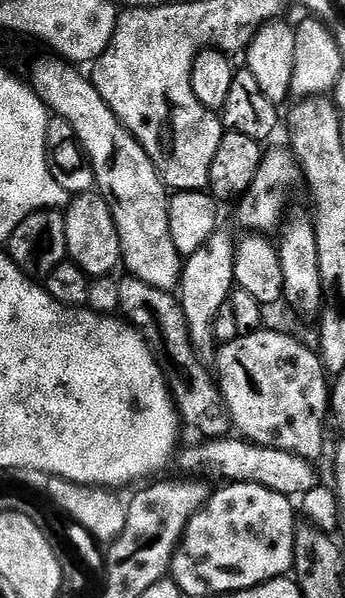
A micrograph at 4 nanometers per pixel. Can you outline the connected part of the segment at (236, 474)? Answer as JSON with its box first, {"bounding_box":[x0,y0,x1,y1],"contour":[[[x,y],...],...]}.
{"bounding_box":[180,436,318,496],"contour":[[[236,436],[204,440],[201,443],[201,446],[186,451],[180,458],[181,464],[188,470],[197,470],[201,479],[224,478],[220,480],[228,484],[249,482],[262,488],[270,488],[270,492],[289,496],[303,496],[318,485],[318,478],[311,468],[313,465],[307,459],[298,458],[285,450],[258,446],[255,442],[241,440]]]}

